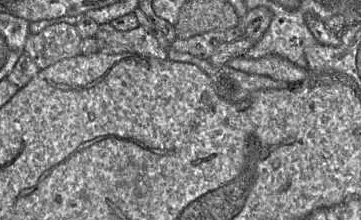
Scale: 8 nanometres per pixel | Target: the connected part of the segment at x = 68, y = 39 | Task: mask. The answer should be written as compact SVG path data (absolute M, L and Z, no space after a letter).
M59 23L27 36L24 52L43 70L58 61L80 54L82 38L75 25Z

